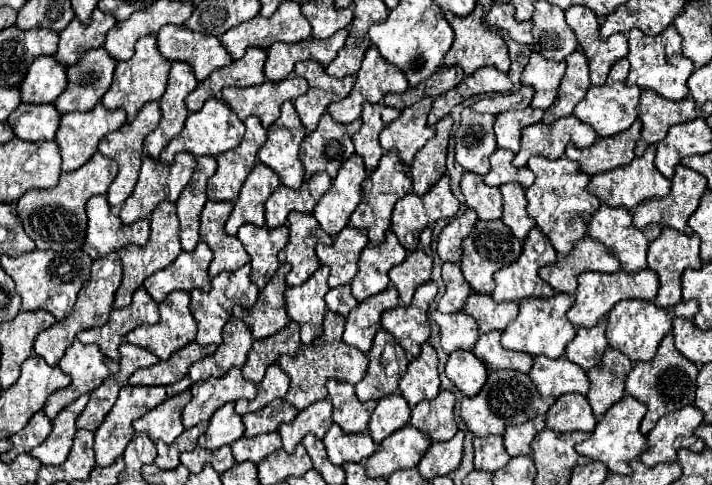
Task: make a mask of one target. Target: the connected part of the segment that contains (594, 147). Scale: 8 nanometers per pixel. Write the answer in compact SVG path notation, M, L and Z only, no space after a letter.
M635 120L629 130L619 132L617 136L599 138L589 148L581 148L581 150L567 148L565 156L577 162L579 168L587 172L589 176L603 174L603 172L631 164L631 160L635 158L633 150L639 138L641 138L641 122Z

